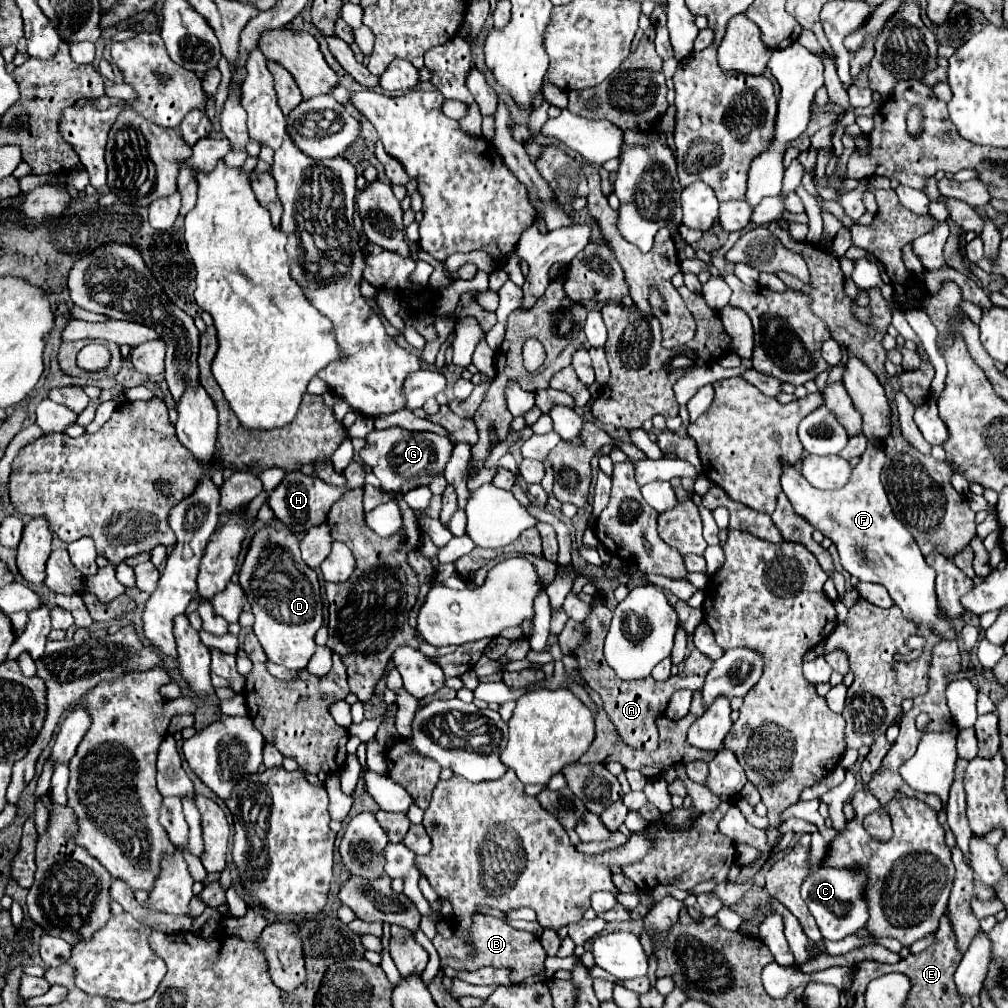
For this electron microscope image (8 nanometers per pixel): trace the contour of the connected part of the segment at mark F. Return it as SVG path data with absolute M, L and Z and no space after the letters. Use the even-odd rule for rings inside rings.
M870 441L868 449L864 451L864 455L860 459L860 463L852 471L852 479L850 479L850 485L846 485L846 489L818 491L794 467L786 467L784 469L784 473L782 473L782 489L784 489L786 497L790 499L792 507L798 511L798 515L802 515L806 521L810 521L814 525L814 529L822 531L836 545L836 549L840 553L840 563L852 577L858 577L860 581L884 585L888 589L894 605L898 605L902 609L906 619L912 619L914 623L930 625L936 631L936 635L940 635L942 639L954 639L956 637L954 635L954 625L950 621L946 621L944 615L940 615L940 609L936 605L934 569L930 569L930 565L926 565L916 541L910 537L908 529L894 517L894 513L890 509L888 497L886 497L884 487L880 483L880 471L882 471L884 459L886 457L882 453L880 441Z

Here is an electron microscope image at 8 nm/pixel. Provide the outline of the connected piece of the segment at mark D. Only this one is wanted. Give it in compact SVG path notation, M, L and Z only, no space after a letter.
M272 519L266 527L256 531L248 547L246 559L240 567L240 585L248 597L248 603L252 605L252 613L256 617L254 635L258 637L268 661L282 665L286 669L304 669L316 651L314 635L322 627L322 597L320 597L320 583L316 571L304 565L304 561L300 559L300 537L284 525L280 525L278 529L276 519Z

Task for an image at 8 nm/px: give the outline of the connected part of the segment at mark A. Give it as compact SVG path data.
M594 599L590 603L590 607L592 607L592 611L584 619L584 627L588 631L588 635L586 635L584 643L574 651L580 675L590 685L590 689L600 695L600 699L604 703L604 711L608 713L610 721L616 725L622 741L626 741L634 749L654 751L658 747L658 729L654 723L656 717L660 717L664 713L674 691L684 689L684 687L702 689L702 681L704 681L712 661L706 659L704 654L694 648L690 655L684 659L684 671L680 677L672 675L666 681L654 681L652 677L644 677L644 679L636 679L636 681L624 681L614 673L614 669L610 669L610 665L606 663L604 653L602 653L604 631L608 631L608 625L612 621L612 611L604 605L602 599Z

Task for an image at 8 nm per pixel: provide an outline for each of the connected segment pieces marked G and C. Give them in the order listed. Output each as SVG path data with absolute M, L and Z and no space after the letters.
M388 427L382 431L372 431L366 437L366 447L362 449L362 461L380 479L380 485L388 493L404 495L416 487L428 487L432 477L444 473L450 461L452 443L446 437L438 437L426 431L408 431L402 427Z
M820 865L814 873L810 873L802 883L802 899L808 905L816 925L822 931L824 939L844 939L848 935L858 933L866 927L868 921L868 901L866 901L866 887L868 887L868 867L858 865L856 869L840 869Z

